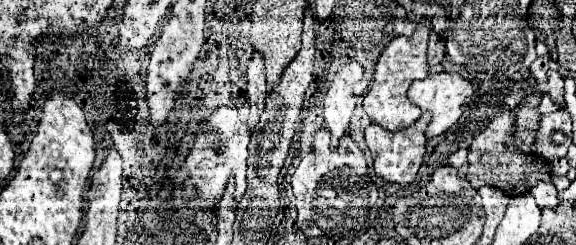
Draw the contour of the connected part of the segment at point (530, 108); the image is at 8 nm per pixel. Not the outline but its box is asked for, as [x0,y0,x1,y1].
[515,92,541,152]

